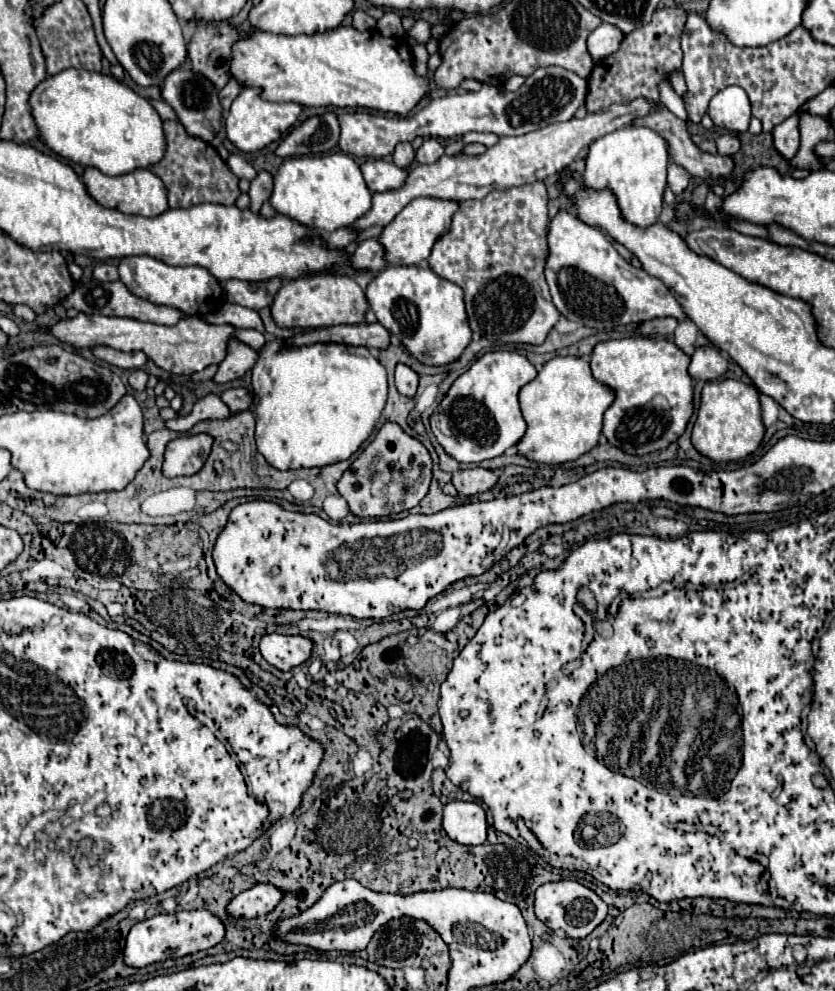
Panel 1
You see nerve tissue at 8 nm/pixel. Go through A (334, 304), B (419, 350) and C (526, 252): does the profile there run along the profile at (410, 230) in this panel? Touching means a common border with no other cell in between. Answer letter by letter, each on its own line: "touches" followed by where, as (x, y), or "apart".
A: apart
B: touches (402, 264)
C: touches (445, 231)

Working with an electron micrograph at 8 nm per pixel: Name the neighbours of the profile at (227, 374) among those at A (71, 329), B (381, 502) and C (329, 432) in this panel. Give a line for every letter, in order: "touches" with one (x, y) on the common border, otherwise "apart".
A: touches (241, 342)
B: apart
C: touches (255, 361)

